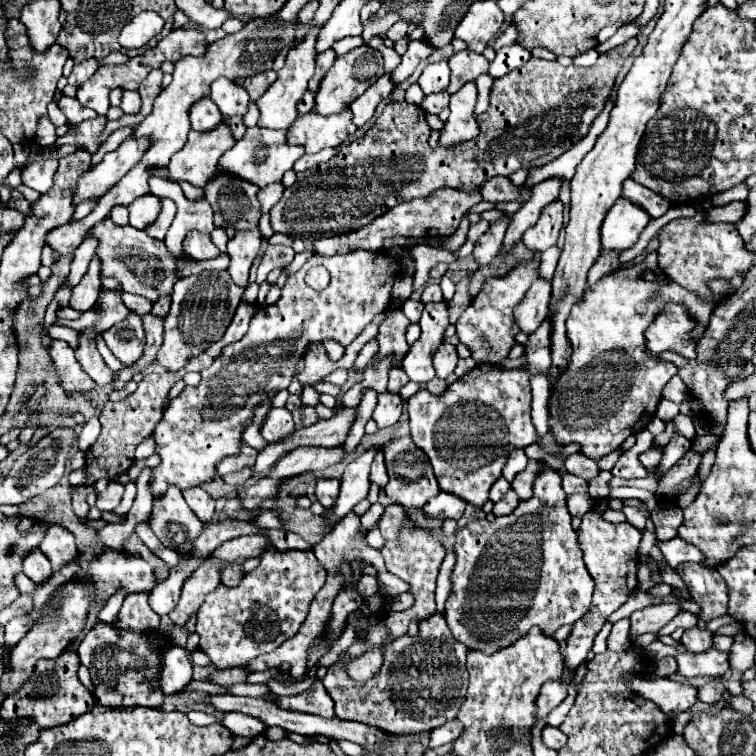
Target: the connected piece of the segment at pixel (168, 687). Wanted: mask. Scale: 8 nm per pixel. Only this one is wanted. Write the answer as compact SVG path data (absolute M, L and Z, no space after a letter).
M170 646L162 650L162 662L164 668L160 672L160 686L164 694L180 694L184 692L192 682L192 662L188 660L188 654L184 648Z

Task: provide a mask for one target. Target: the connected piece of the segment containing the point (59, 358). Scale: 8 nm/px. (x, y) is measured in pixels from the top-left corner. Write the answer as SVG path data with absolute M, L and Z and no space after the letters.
M52 342L50 356L58 382L62 384L66 394L88 394L96 388L92 378L82 372L80 364L76 364L74 350L66 342Z

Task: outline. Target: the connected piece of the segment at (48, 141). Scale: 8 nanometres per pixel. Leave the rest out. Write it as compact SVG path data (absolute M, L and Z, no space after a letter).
M44 116L44 120L40 120L38 124L38 134L36 134L36 142L44 148L44 146L52 146L56 142L56 126L50 122L48 116Z

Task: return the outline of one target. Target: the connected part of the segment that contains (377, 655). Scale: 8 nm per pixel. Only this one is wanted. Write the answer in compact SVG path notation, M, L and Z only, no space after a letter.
M376 646L368 648L368 652L362 654L358 660L352 660L346 670L354 680L364 682L380 670L380 664L382 664L382 646Z

